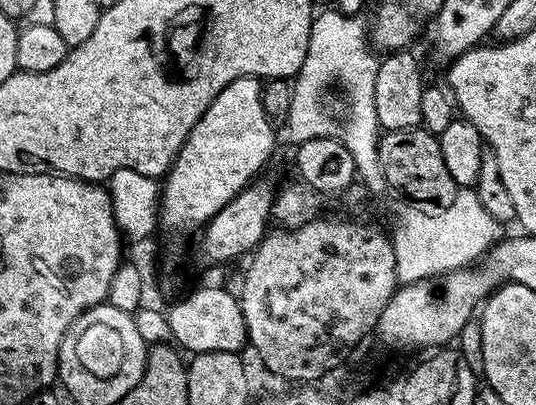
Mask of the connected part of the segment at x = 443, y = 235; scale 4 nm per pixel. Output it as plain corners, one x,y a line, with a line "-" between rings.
461,187
454,202
442,213
422,213
411,205
400,205
396,211
396,229
390,238
396,262
396,282
403,285
423,279
434,279
445,271
471,267
484,258
493,243
502,238
502,224
486,213
478,193
471,187

